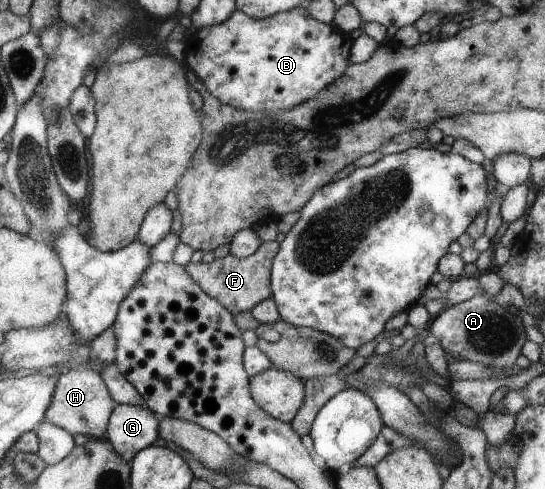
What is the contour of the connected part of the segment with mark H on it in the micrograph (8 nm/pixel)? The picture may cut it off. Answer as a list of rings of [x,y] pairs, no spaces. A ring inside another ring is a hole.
[[[89,367],[69,369],[66,374],[60,375],[54,388],[53,398],[42,416],[43,422],[61,427],[72,436],[90,436],[91,439],[100,439],[106,432],[110,412],[117,406],[105,381],[97,371]]]

